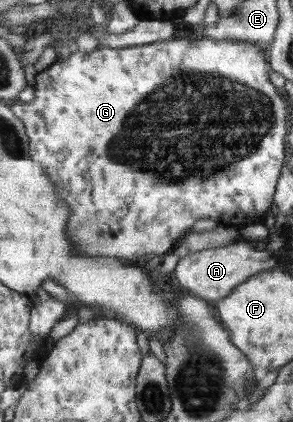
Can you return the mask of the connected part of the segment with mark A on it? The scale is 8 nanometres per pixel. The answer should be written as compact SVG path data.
M250 239L238 240L224 248L206 249L180 258L171 275L189 292L215 303L230 296L237 286L255 274L275 268L276 264L276 256L263 250L261 245L256 246Z

